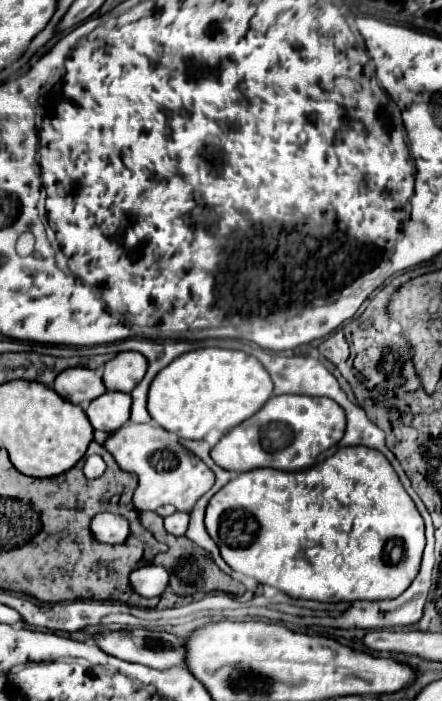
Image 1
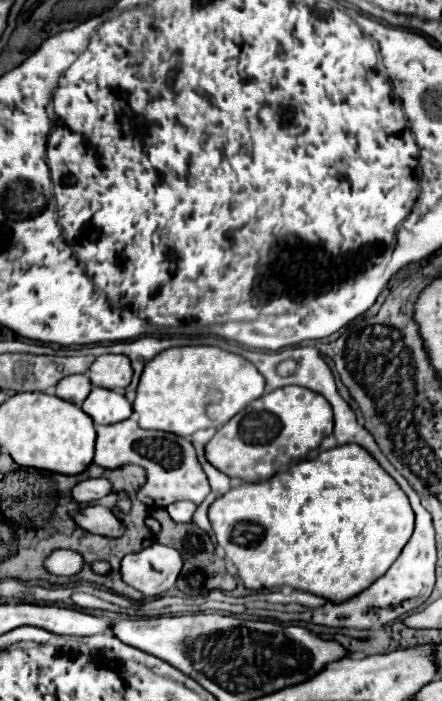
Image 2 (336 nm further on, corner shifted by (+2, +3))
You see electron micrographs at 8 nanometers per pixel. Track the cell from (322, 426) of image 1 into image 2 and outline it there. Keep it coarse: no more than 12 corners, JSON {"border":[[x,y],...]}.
{"border":[[284,386],[206,444],[230,478],[262,482],[332,434],[324,396]]}

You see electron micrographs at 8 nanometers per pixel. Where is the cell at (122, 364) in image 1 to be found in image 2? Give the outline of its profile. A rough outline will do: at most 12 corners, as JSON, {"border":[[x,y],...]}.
{"border":[[102,354],[90,366],[94,386],[120,392],[130,384],[130,360]]}

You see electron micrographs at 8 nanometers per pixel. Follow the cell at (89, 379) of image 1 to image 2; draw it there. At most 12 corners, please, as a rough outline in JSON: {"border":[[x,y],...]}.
{"border":[[86,374],[58,382],[56,396],[82,406],[90,394]]}

